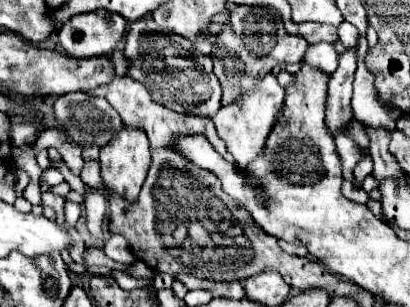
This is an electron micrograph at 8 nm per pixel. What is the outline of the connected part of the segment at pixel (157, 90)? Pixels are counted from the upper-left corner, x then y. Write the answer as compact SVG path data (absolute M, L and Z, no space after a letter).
M131 22L123 48L125 60L129 62L127 76L141 82L149 90L153 102L189 116L211 118L221 108L221 86L213 74L213 58L191 46L195 44L175 32L143 32L139 22Z

